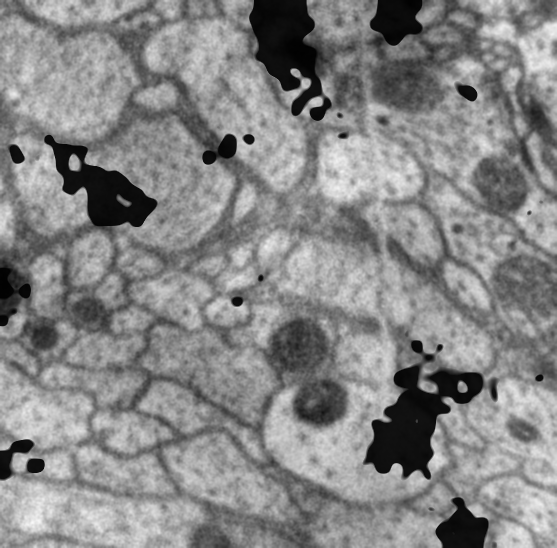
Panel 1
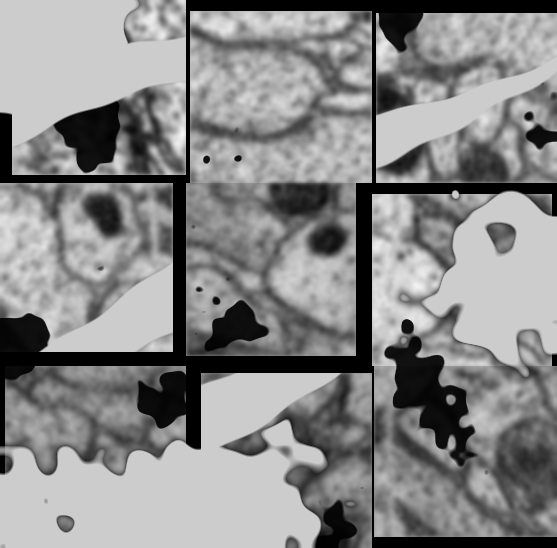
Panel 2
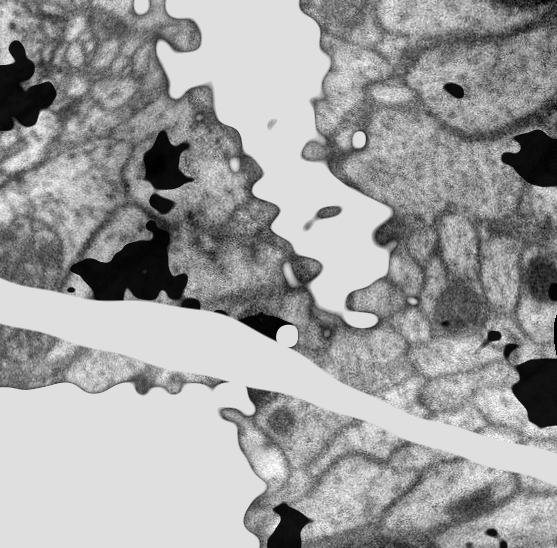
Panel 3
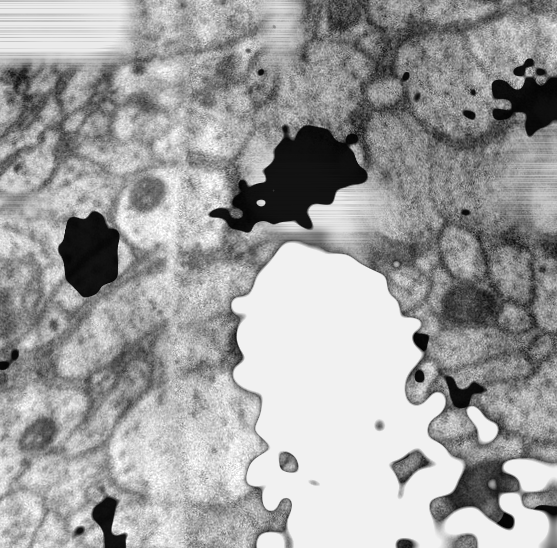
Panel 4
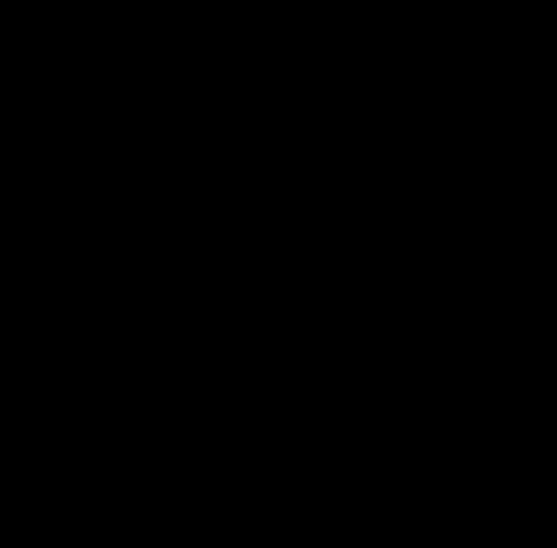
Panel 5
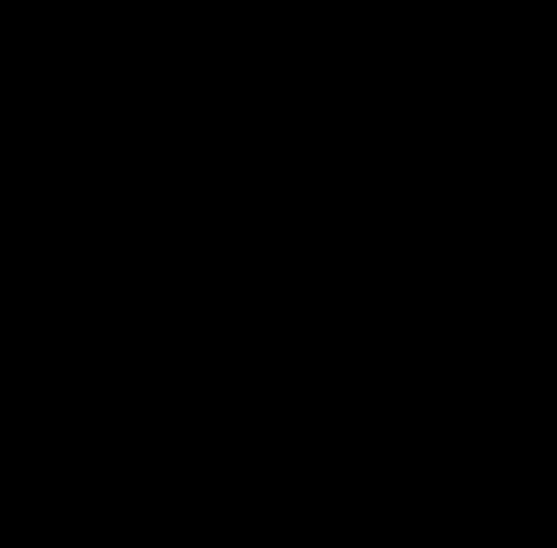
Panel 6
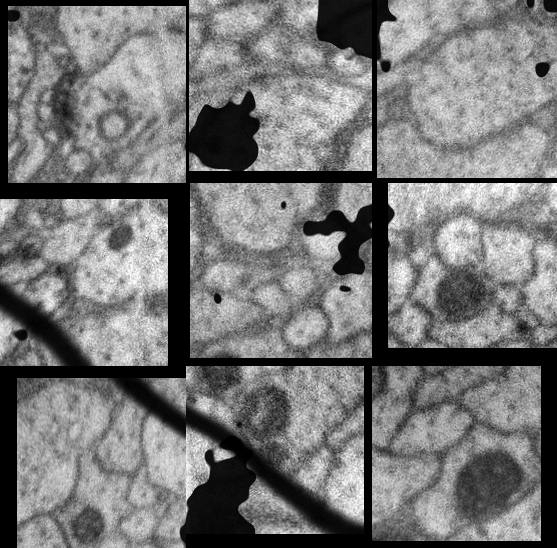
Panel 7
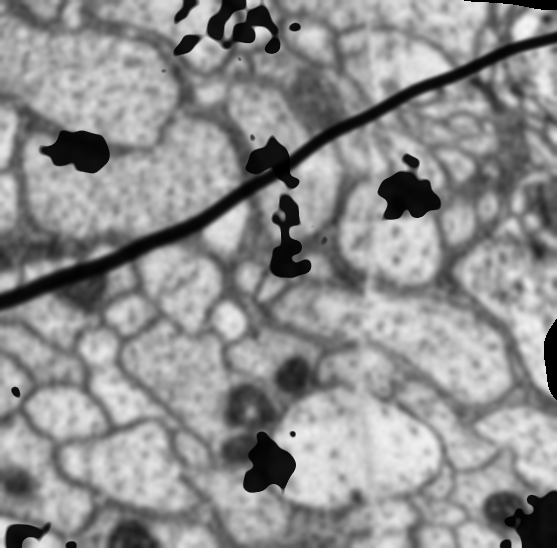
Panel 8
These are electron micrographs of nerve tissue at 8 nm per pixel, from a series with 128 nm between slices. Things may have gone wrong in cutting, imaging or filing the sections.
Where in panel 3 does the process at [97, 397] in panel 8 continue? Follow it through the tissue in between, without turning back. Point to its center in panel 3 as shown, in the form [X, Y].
[382, 436]

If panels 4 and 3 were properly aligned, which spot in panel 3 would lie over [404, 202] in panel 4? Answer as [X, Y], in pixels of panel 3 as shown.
[400, 181]

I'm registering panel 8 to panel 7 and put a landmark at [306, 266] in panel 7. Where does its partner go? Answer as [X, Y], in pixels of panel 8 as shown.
[243, 247]

